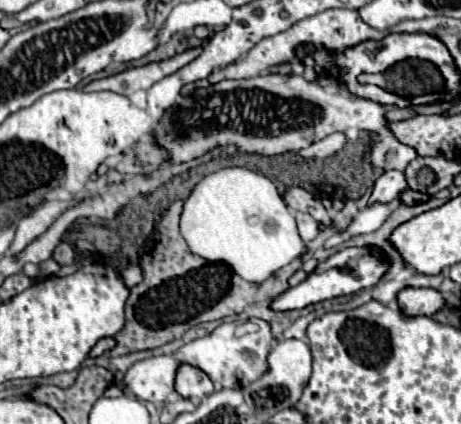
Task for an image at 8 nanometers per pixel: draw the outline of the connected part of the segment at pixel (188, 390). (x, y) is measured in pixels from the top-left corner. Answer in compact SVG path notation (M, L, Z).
M180 364L176 370L176 392L184 398L204 398L214 392L214 386L200 368Z

